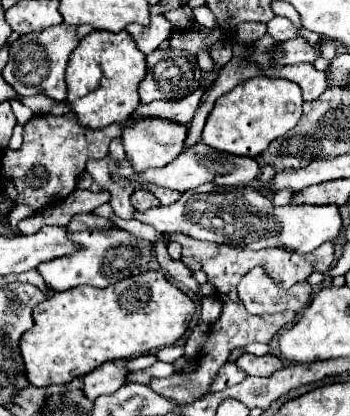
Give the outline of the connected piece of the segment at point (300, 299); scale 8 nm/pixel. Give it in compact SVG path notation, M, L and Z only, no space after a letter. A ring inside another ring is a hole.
M254 267L238 285L238 295L246 305L248 313L264 315L278 311L296 311L300 313L312 297L312 285L308 281L296 283L290 289L278 287L262 267Z

